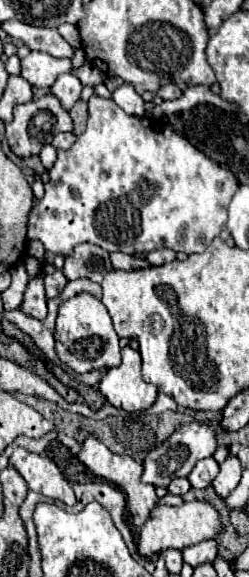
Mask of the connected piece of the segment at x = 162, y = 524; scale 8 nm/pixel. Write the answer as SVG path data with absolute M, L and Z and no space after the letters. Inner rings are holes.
M190 501L182 503L180 507L168 507L158 503L156 509L152 509L152 517L148 517L148 521L138 533L138 553L148 557L166 549L186 549L204 539L214 539L218 527L220 527L218 513L206 501Z

